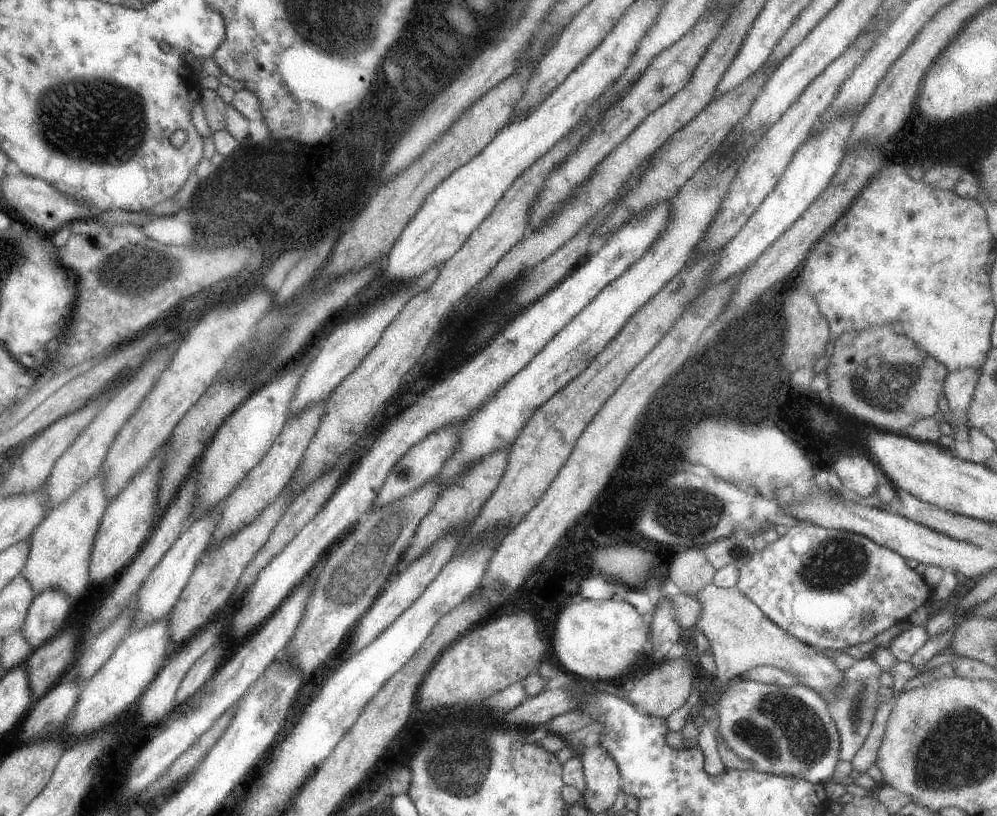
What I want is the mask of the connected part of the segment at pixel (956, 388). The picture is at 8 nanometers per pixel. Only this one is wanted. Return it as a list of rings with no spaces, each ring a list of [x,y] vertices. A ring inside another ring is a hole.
[[[959,368],[959,370],[953,370],[946,374],[942,393],[953,420],[953,422],[947,422],[949,426],[951,426],[950,424],[966,426],[965,412],[967,412],[967,406],[969,406],[977,380],[978,370],[973,370],[973,368],[965,368],[965,370]]]

